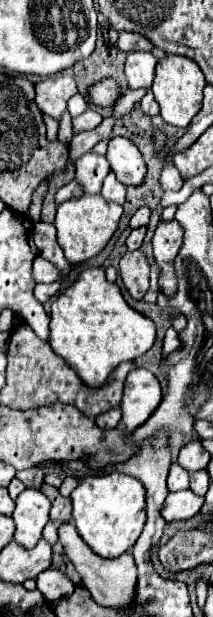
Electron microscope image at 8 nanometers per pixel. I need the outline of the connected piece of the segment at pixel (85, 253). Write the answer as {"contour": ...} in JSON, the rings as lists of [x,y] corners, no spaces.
{"contour":[[[83,194],[81,198],[63,202],[57,208],[55,228],[57,228],[57,242],[63,248],[65,258],[71,264],[79,264],[79,262],[85,262],[85,260],[97,256],[105,248],[105,244],[109,242],[113,232],[117,230],[121,214],[123,214],[123,208],[115,202],[107,202],[101,194],[97,194],[97,196]]]}

